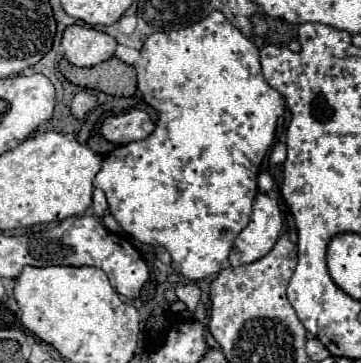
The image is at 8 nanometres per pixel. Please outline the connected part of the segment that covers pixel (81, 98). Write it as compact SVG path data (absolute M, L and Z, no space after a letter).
M81 91L73 97L71 101L71 113L77 117L77 119L83 119L93 107L97 107L97 97L93 93L87 93L87 91Z

